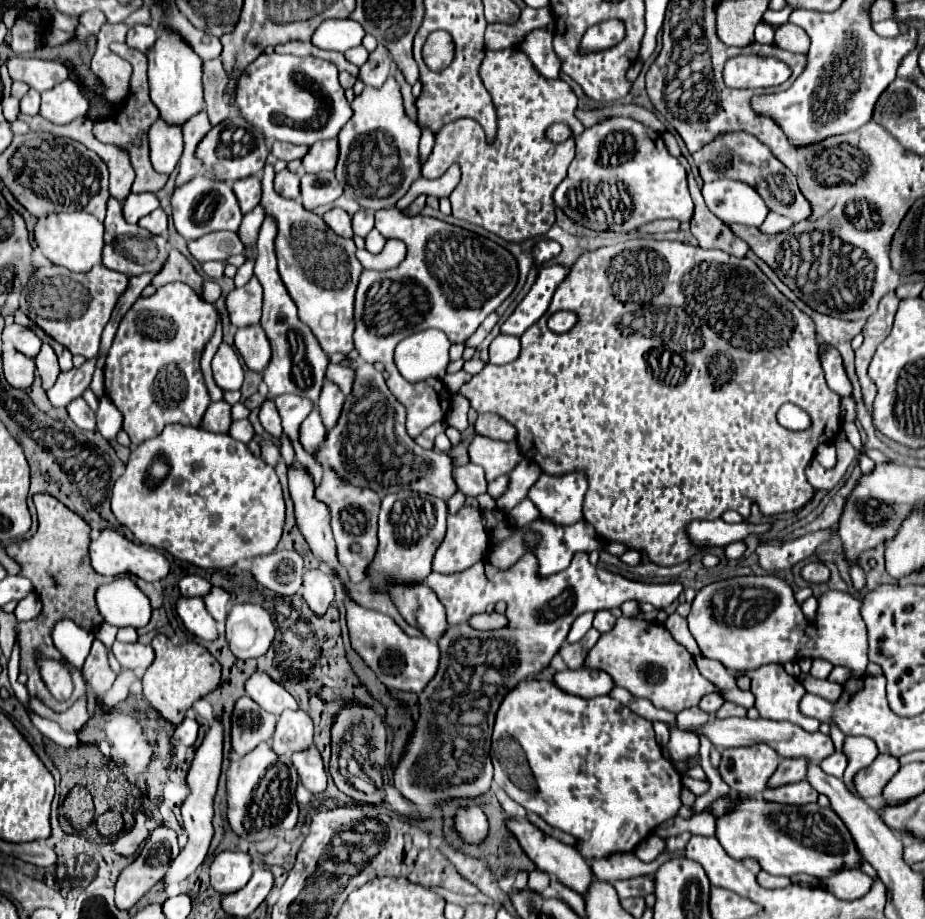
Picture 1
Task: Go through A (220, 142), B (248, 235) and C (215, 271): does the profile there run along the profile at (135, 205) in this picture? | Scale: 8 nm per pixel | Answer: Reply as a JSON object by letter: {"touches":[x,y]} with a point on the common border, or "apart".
{"A":"apart","B":"apart","C":"apart"}

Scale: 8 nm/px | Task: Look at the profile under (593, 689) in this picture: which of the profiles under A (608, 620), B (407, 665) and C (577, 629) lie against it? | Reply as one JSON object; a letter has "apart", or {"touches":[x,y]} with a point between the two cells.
{"A":"apart","B":"apart","C":"apart"}

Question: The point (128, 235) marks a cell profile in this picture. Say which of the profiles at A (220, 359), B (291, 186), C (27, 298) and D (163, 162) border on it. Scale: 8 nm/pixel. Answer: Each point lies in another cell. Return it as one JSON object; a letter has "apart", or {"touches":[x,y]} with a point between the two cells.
{"A":"apart","B":"apart","C":{"touches":[114,269]},"D":"apart"}

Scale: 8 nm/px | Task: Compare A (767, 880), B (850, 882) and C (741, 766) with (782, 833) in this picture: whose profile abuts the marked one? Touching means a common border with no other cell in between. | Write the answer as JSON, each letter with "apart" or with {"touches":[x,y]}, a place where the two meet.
{"A":{"touches":[775,875]},"B":{"touches":[839,870]},"C":{"touches":[747,795]}}

